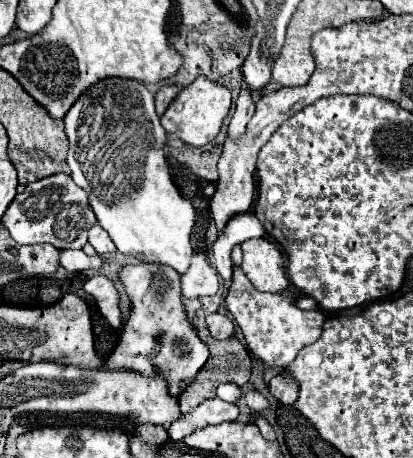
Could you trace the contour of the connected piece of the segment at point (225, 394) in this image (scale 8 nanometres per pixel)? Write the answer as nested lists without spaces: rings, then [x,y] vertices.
[[[225,382],[225,384],[221,384],[217,388],[217,396],[221,400],[227,400],[227,402],[235,402],[237,404],[241,400],[241,396],[243,396],[243,390],[237,384],[233,384],[233,382]]]

